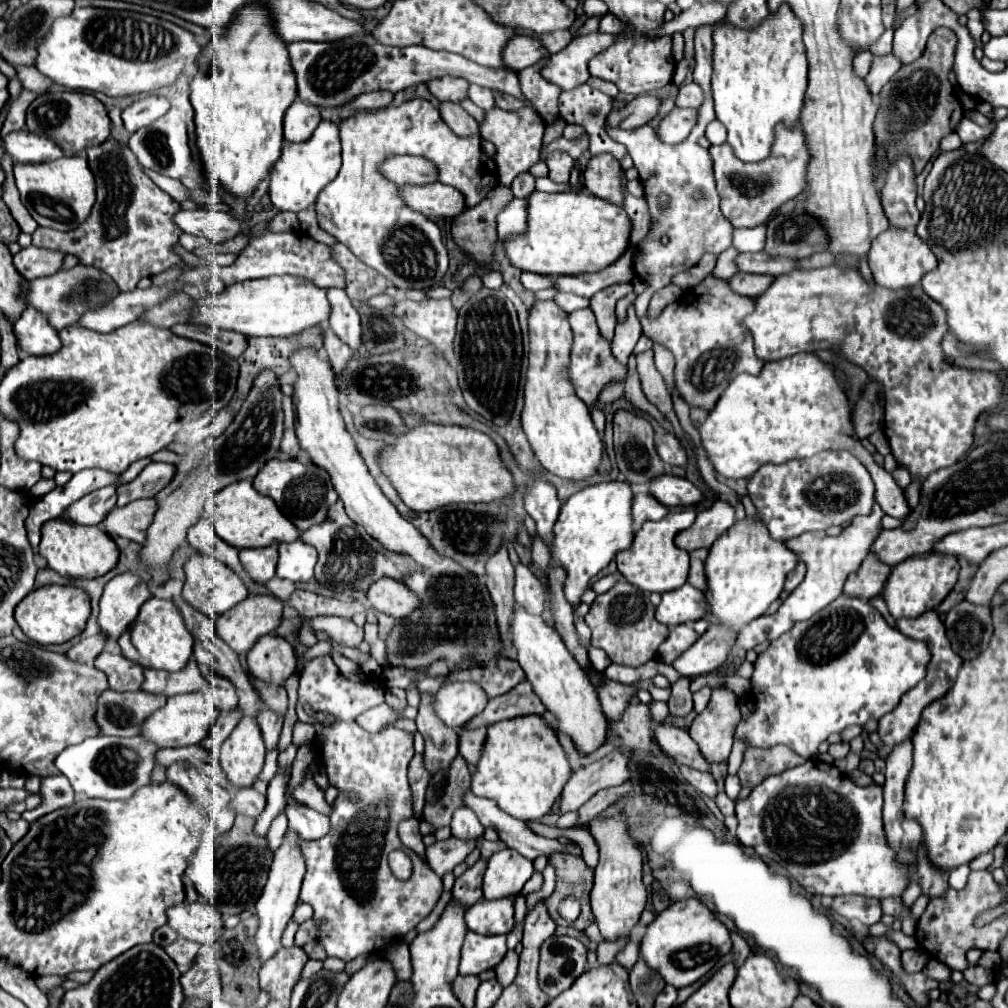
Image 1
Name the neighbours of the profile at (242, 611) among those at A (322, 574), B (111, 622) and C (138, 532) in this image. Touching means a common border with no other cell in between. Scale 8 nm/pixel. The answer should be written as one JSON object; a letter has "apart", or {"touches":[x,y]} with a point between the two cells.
{"A":"apart","B":"apart","C":"apart"}

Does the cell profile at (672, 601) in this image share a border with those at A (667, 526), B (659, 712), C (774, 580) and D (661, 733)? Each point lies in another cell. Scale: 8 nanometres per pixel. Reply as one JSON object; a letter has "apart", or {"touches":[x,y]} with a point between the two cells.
{"A":{"touches":[674,589]},"B":"apart","C":{"touches":[708,604]},"D":"apart"}

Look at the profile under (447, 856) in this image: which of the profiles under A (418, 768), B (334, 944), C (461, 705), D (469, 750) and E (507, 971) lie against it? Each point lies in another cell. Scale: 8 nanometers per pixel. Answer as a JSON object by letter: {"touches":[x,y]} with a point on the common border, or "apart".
{"A":"apart","B":{"touches":[433,870]},"C":"apart","D":"apart","E":"apart"}

